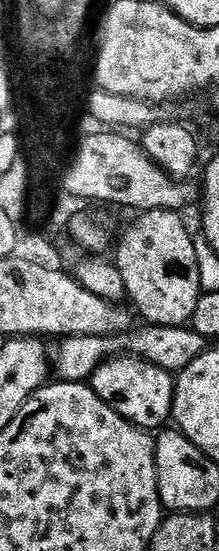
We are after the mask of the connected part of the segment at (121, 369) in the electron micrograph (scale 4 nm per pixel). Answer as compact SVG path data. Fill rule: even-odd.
M136 354L114 355L93 371L91 386L121 415L147 430L157 430L173 415L175 376L167 368L151 363ZM158 427L158 428L157 428Z

